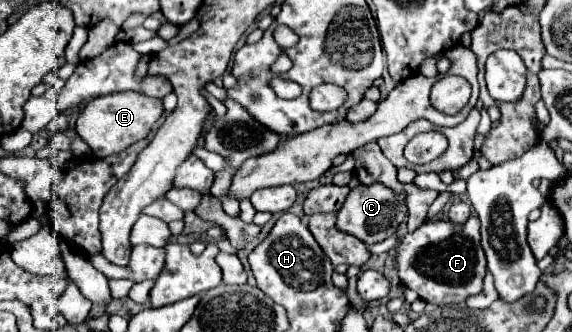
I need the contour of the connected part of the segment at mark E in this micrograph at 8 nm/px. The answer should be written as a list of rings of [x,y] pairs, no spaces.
[[[138,92],[108,94],[106,98],[90,100],[86,108],[80,110],[76,120],[76,132],[90,146],[94,156],[104,158],[110,154],[118,154],[126,150],[130,144],[146,138],[162,114],[164,114],[162,100],[150,98],[146,94],[138,94]]]

